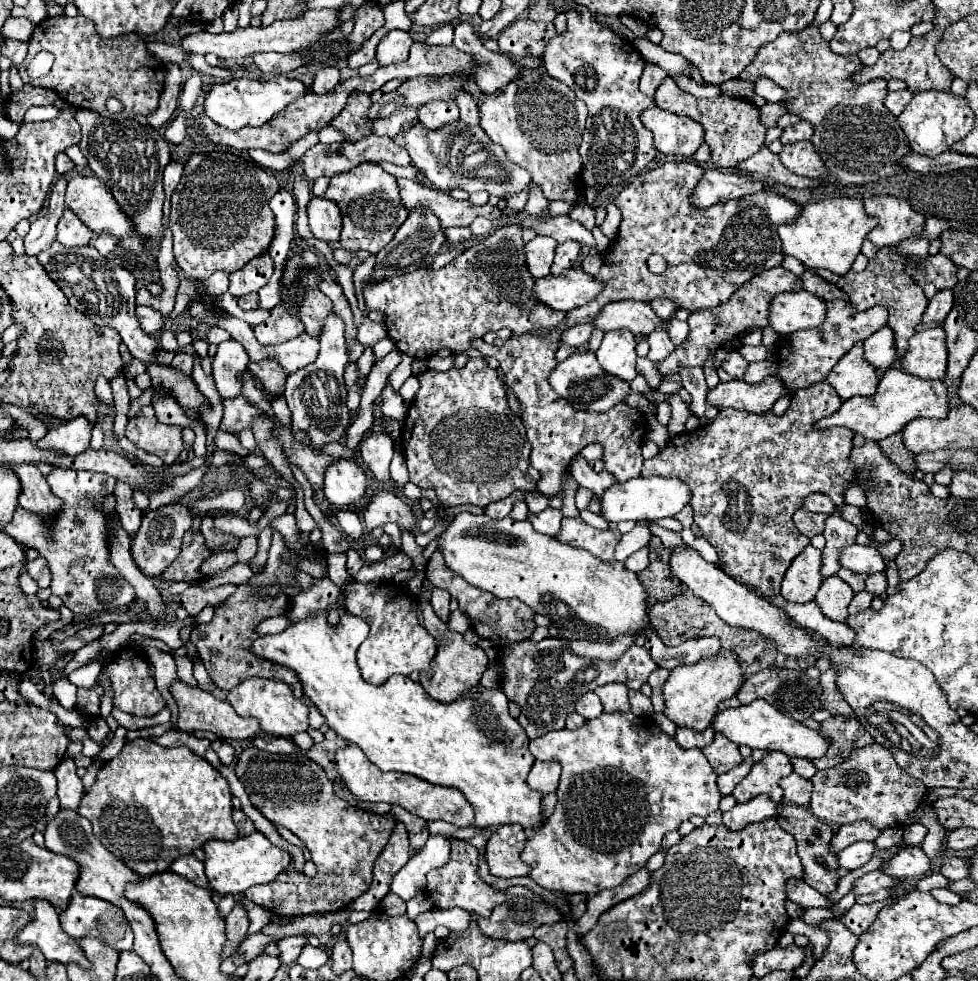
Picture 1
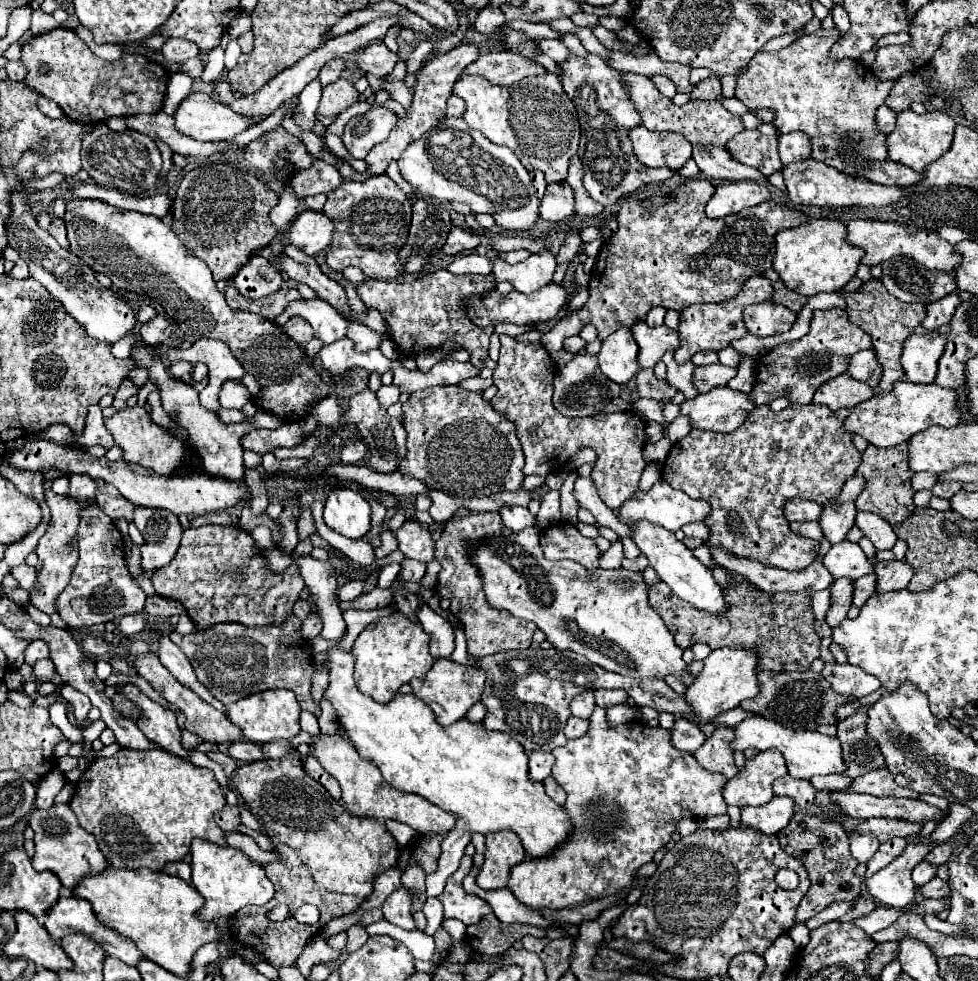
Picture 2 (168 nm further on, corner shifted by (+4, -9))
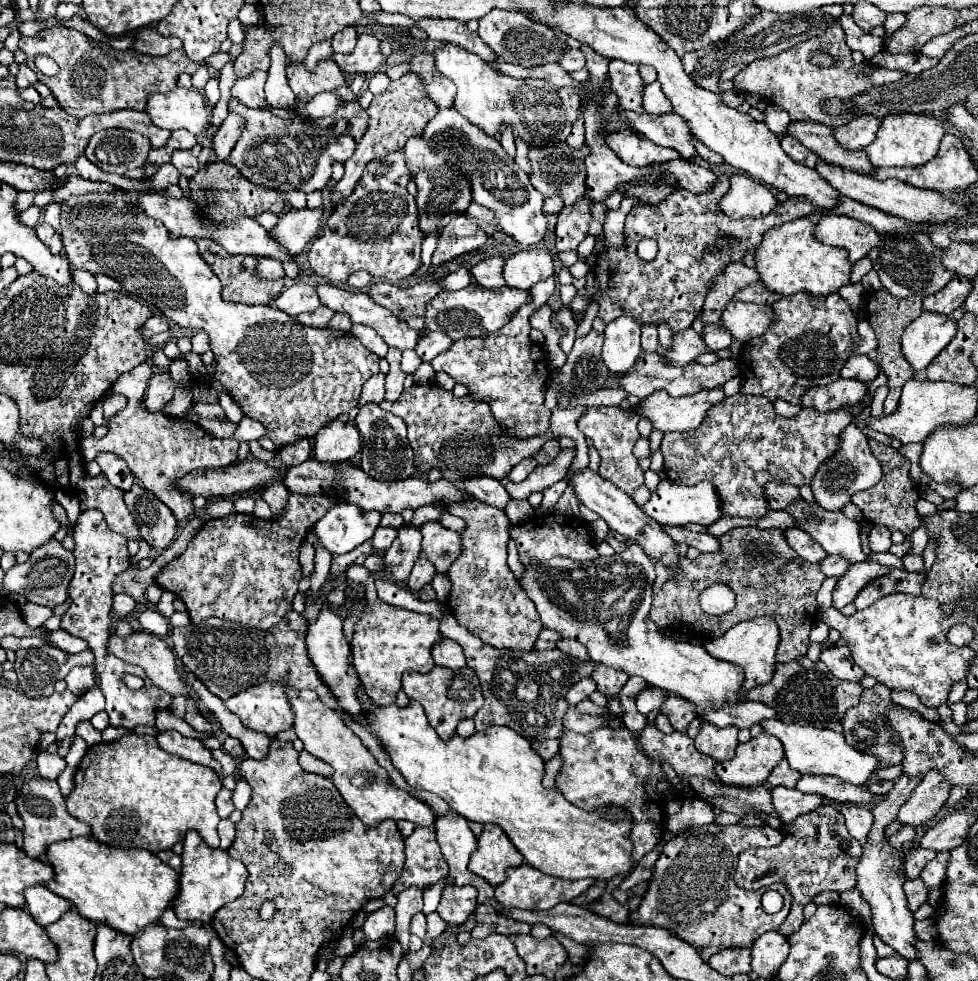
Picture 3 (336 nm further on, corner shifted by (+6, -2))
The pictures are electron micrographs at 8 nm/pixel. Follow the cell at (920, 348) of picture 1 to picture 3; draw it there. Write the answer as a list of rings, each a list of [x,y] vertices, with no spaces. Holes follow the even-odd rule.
[[[923,311],[903,333],[901,349],[915,371],[925,371],[929,363],[955,337],[957,323],[945,315]]]

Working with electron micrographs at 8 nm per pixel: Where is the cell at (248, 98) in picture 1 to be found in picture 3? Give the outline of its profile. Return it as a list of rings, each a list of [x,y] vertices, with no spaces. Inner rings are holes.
[[[175,87],[169,93],[149,95],[145,111],[157,127],[169,131],[185,129],[193,135],[207,131],[207,121],[211,119],[211,109],[195,87]]]

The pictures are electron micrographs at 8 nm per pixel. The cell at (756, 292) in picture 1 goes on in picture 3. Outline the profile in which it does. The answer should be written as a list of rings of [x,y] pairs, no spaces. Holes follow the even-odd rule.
[[[729,263],[721,275],[717,275],[703,311],[701,311],[701,319],[703,323],[711,323],[719,329],[723,329],[723,323],[719,323],[719,315],[723,315],[725,307],[733,301],[735,293],[739,293],[743,287],[751,285],[759,281],[759,273],[755,269],[745,267],[743,263]]]

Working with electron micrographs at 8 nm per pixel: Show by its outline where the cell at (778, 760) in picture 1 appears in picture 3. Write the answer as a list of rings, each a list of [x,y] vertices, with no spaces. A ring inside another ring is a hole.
[[[761,733],[747,743],[737,745],[737,753],[731,761],[717,763],[715,771],[721,783],[735,787],[757,787],[765,783],[771,769],[785,757],[783,745],[777,737]]]

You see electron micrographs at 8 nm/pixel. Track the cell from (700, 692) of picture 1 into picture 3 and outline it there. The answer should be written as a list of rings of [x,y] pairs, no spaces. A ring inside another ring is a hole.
[[[759,617],[759,619],[753,619],[753,621],[737,623],[723,637],[707,641],[703,647],[707,649],[707,653],[711,657],[739,665],[745,671],[745,679],[743,679],[743,685],[741,685],[741,693],[743,693],[743,691],[749,691],[753,687],[759,687],[759,685],[765,685],[765,683],[771,681],[773,669],[775,669],[777,643],[779,643],[779,629],[777,629],[775,621],[769,619],[769,617]]]

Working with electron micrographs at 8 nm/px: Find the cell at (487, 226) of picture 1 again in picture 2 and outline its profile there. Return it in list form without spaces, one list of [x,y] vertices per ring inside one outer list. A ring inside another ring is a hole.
[[[489,250],[486,254],[487,258],[493,262],[493,278],[495,284],[499,282],[509,282],[513,286],[513,290],[523,292],[523,294],[531,294],[535,290],[539,290],[541,286],[551,282],[551,276],[555,272],[555,256],[545,250],[545,252],[537,252],[531,254],[527,260],[511,266],[505,264],[497,256],[497,251]]]

